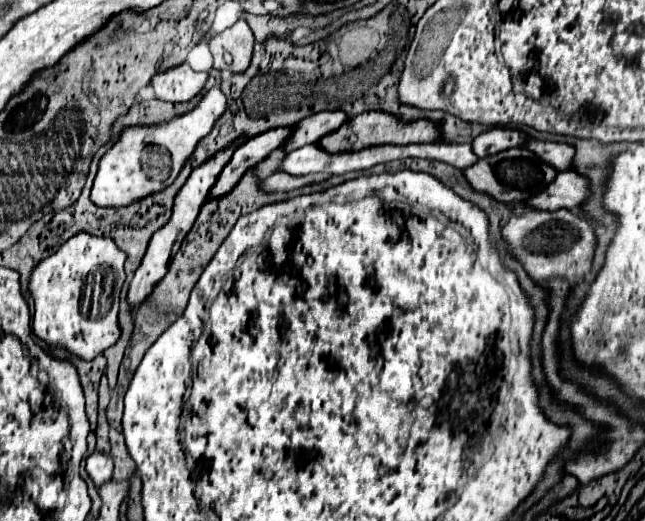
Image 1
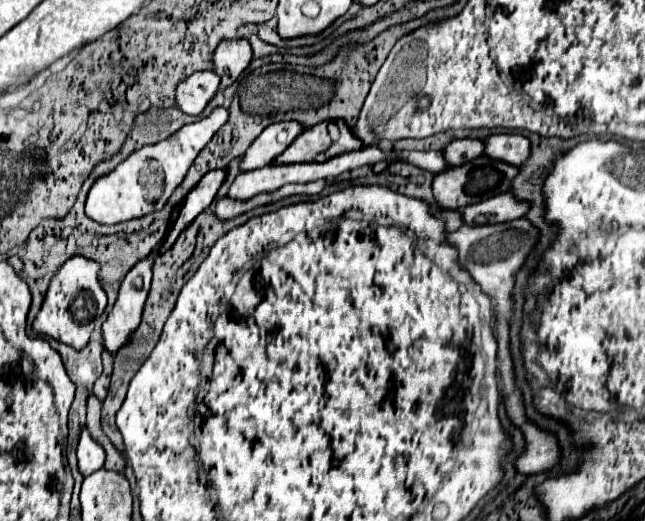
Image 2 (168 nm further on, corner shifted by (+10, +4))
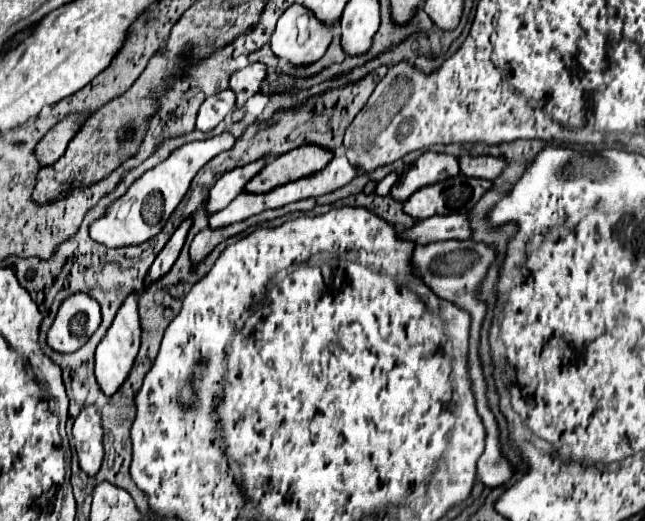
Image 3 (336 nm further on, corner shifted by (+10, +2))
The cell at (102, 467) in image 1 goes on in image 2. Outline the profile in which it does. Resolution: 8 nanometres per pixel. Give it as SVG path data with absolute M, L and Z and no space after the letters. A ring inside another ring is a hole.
M83 428L81 438L79 438L77 460L79 460L79 472L83 476L89 476L95 470L103 468L103 462L105 462L105 450L89 436L87 428Z

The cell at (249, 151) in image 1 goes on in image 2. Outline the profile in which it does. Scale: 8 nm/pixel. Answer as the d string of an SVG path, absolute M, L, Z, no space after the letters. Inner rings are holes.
M225 168L225 170L213 170L213 172L205 174L205 176L201 178L201 182L187 194L187 198L185 198L185 202L183 202L183 208L181 208L177 220L173 222L173 230L169 232L167 240L165 240L163 246L161 246L161 252L169 250L169 248L173 246L173 242L177 240L179 232L181 232L185 226L189 226L189 224L195 220L195 216L201 214L201 212L213 202L213 198L217 196L221 184L225 182L225 176L227 176L227 168Z

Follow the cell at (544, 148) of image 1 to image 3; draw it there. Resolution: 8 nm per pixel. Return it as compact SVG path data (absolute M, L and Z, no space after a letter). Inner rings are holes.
M463 156L459 160L459 170L463 176L473 176L473 178L483 178L483 180L493 180L495 176L501 174L505 168L503 158L493 158L493 156Z

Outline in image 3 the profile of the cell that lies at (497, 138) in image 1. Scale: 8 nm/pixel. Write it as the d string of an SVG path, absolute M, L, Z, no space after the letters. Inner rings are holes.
M425 152L401 174L399 182L391 188L391 198L397 202L405 202L419 188L441 182L445 178L453 178L457 174L459 174L457 158L449 154Z

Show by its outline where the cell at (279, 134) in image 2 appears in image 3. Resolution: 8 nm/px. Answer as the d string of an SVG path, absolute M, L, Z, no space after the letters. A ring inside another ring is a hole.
M257 160L253 164L247 164L245 168L235 168L227 174L223 174L215 186L211 188L209 192L209 198L205 202L205 210L207 210L207 216L213 216L213 212L219 212L223 210L225 206L229 206L229 202L239 196L243 192L243 186L265 166L265 160Z

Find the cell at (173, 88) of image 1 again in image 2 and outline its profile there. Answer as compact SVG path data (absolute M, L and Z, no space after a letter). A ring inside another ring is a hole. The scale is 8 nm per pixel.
M197 72L181 80L175 90L175 104L185 112L197 116L205 104L215 96L219 78L213 72Z

